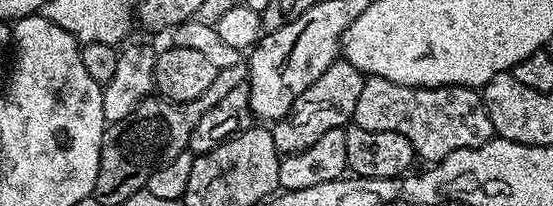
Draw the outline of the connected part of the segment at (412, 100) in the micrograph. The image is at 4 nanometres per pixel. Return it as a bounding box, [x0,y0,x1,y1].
[354,77,496,163]

